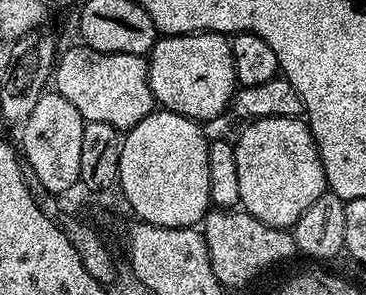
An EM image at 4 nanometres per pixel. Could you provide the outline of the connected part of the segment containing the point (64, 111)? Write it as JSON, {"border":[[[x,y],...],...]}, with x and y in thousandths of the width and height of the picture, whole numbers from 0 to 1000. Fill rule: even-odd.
{"border":[[[117,312],[98,339],[98,366],[87,366],[87,393],[77,393],[77,407],[55,431],[57,532],[90,614],[104,614],[137,658],[169,664],[180,641],[216,614],[219,471],[230,464],[224,417],[219,380],[208,380],[208,366],[197,366],[175,325],[156,312]]]}

